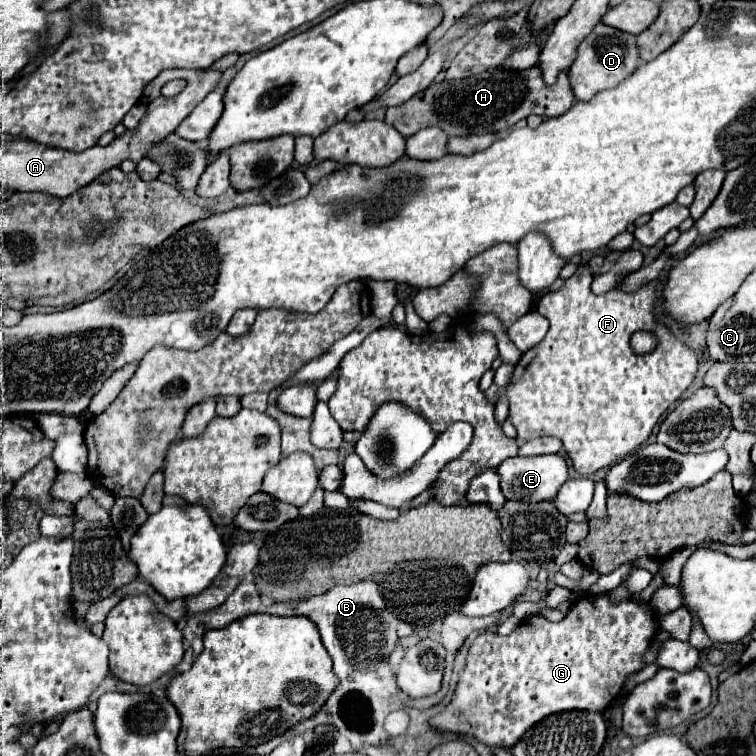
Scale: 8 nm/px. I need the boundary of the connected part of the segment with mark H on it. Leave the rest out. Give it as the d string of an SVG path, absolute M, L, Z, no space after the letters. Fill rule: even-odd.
M539 66L529 70L505 70L499 68L495 72L485 74L471 74L463 80L441 80L429 86L427 90L415 94L409 102L401 106L387 108L385 122L393 126L401 136L409 138L421 128L437 126L447 136L471 136L471 134L499 134L501 130L509 130L519 120L527 118L529 114L539 116L559 116L571 108L575 102L567 72L557 76L553 86L547 86L543 80L543 72ZM429 108L431 108L431 122L429 122Z

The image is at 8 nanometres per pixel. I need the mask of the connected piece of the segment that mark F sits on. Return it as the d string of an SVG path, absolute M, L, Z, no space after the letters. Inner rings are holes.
M579 268L569 280L565 280L565 286L559 292L545 294L537 302L535 310L549 320L549 332L539 346L521 356L509 384L499 388L493 400L497 402L505 398L509 402L509 420L517 428L517 438L559 438L573 462L573 468L583 476L609 468L615 460L621 460L647 442L661 414L691 386L699 368L699 352L685 340L679 340L667 326L657 322L653 312L657 300L657 280L651 280L633 292L617 288L601 296L591 292L591 282L593 276L589 270ZM637 330L659 334L659 346L651 354L639 356L631 350L629 338Z

